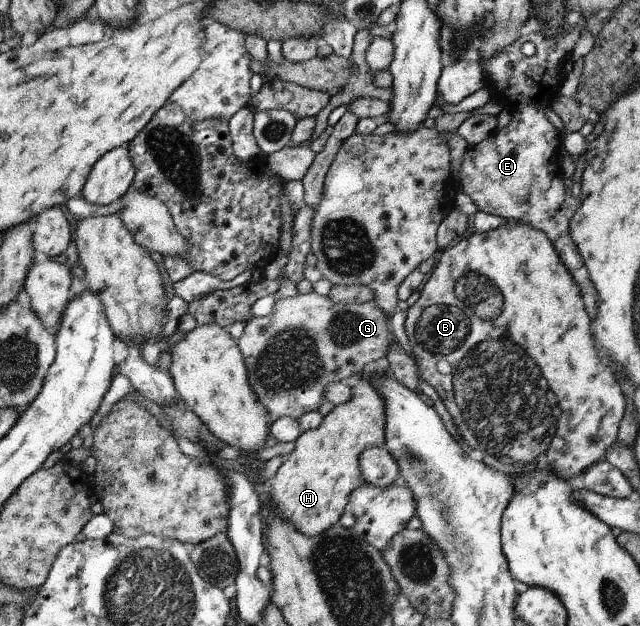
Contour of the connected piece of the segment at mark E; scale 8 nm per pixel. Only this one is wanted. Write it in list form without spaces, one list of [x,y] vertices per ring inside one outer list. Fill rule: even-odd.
[[[577,25],[565,26],[551,38],[541,31],[533,32],[519,36],[511,46],[487,62],[480,62],[484,72],[484,88],[511,112],[511,121],[477,146],[467,147],[461,160],[458,180],[478,210],[501,216],[509,222],[522,221],[547,235],[561,262],[581,288],[589,318],[595,320],[599,294],[591,282],[577,245],[571,240],[569,230],[569,220],[579,210],[582,202],[581,198],[573,198],[565,188],[563,180],[568,170],[562,169],[557,160],[561,144],[560,132],[549,122],[543,111],[543,106],[550,106],[551,98],[559,93],[559,86],[567,74],[561,64],[572,54],[579,37],[580,28]],[[525,42],[534,44],[536,52],[532,56],[525,56],[521,51]]]

